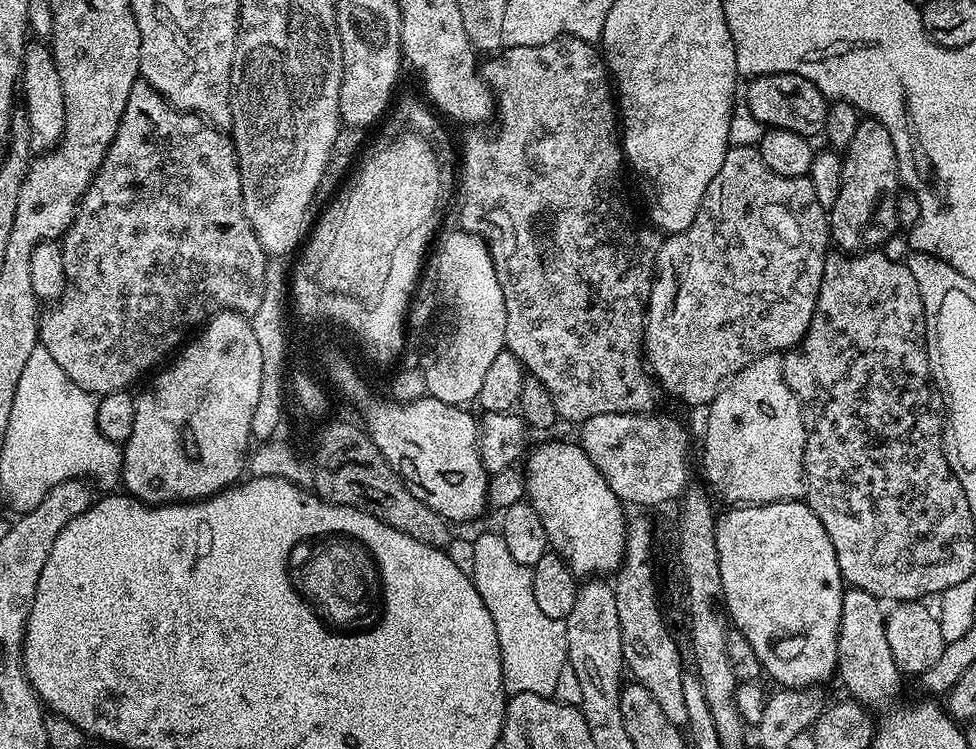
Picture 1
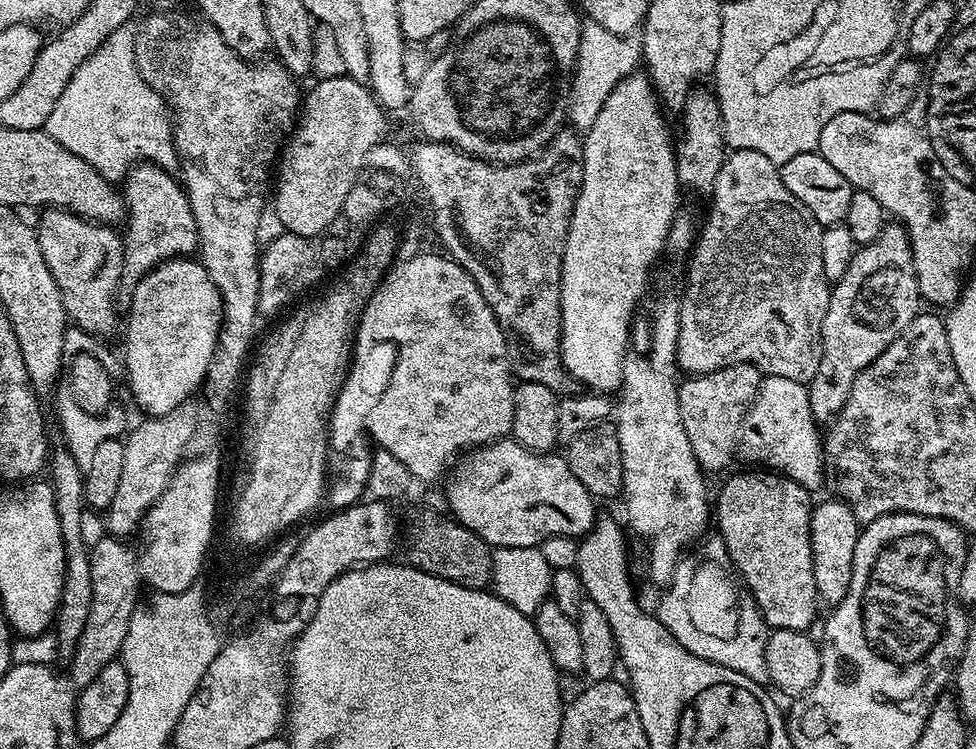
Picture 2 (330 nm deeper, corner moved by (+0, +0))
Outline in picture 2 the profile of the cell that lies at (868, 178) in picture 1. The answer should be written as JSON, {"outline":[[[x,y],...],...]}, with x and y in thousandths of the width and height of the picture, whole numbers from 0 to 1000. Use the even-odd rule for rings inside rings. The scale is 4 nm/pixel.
{"outline":[[[907,298],[897,323],[878,330],[867,366],[851,381],[850,389],[852,397],[840,442],[838,499],[827,514],[830,547],[837,563],[851,562],[860,553],[875,505],[895,485],[945,415],[934,330],[926,300]]]}

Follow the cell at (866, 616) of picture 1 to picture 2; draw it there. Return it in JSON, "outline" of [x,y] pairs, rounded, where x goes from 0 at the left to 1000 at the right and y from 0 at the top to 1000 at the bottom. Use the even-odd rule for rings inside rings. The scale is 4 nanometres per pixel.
{"outline":[[[860,665],[844,668],[835,674],[832,681],[832,696],[830,697],[830,724],[832,725],[832,749],[834,750],[834,782],[836,794],[841,802],[844,801],[848,809],[856,809],[867,798],[867,788],[871,788],[871,772],[875,756],[875,729],[881,717],[883,704],[882,696],[877,693],[870,673]]]}

